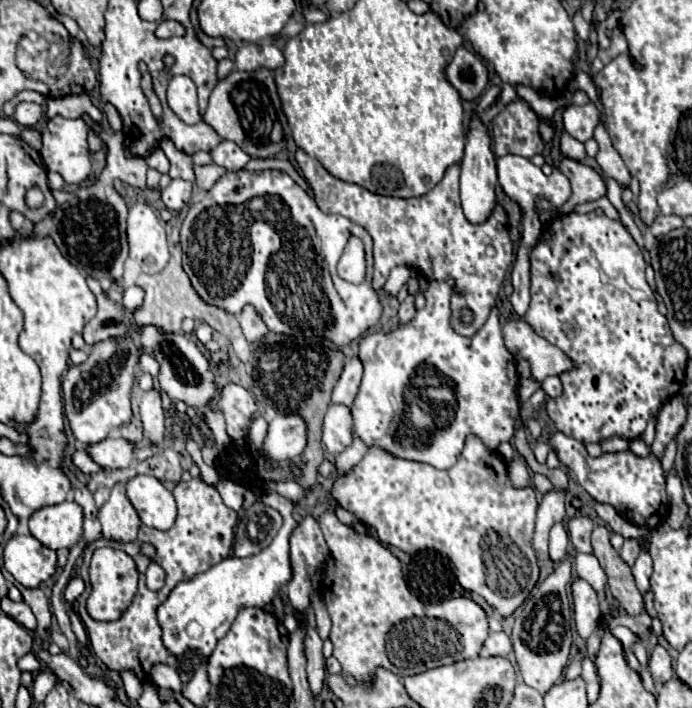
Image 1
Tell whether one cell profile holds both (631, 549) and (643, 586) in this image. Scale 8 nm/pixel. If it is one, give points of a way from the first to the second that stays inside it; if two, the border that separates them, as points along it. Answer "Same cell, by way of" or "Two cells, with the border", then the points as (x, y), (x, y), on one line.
Two cells, with the border (631, 567), (633, 567), (633, 565), (636, 563), (636, 560), (640, 555), (641, 549)

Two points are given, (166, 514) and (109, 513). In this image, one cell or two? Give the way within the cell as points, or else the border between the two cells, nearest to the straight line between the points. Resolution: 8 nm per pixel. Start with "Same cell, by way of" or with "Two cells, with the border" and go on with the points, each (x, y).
Two cells, with the border (125, 483), (126, 494), (128, 495), (128, 498), (130, 499), (132, 506), (134, 506), (136, 512), (138, 512), (138, 516), (142, 521), (142, 525)

